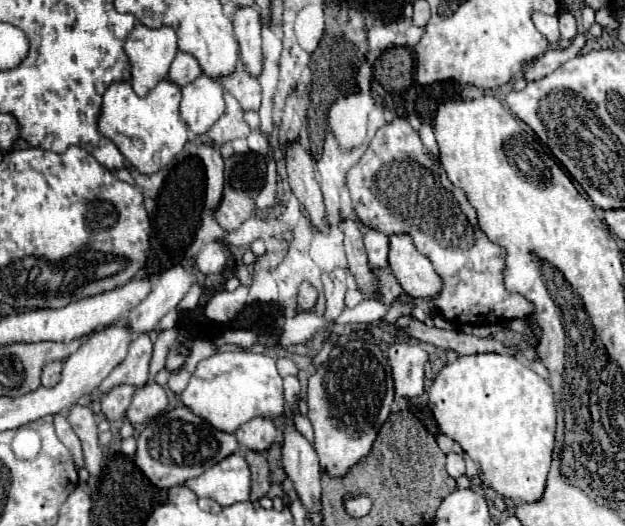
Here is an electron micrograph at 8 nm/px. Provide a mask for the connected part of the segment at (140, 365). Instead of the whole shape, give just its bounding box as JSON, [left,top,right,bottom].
[97,334,153,396]

